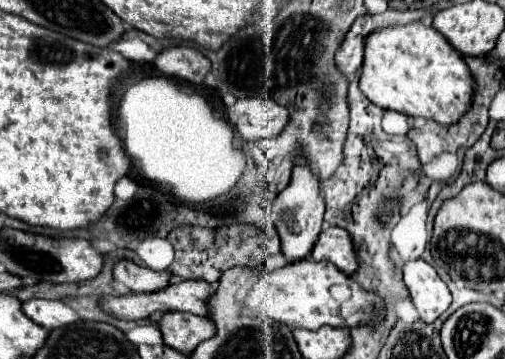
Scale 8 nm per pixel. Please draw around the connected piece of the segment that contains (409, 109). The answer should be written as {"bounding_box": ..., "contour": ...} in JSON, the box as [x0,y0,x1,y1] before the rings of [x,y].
{"bounding_box":[359,21,473,123],"contour":[[[411,21],[407,25],[377,29],[365,37],[365,55],[363,55],[359,89],[369,101],[373,101],[383,109],[393,109],[411,117],[435,119],[439,123],[455,123],[471,105],[473,77],[463,57],[451,47],[451,43],[437,29],[425,27],[421,21]]]}

